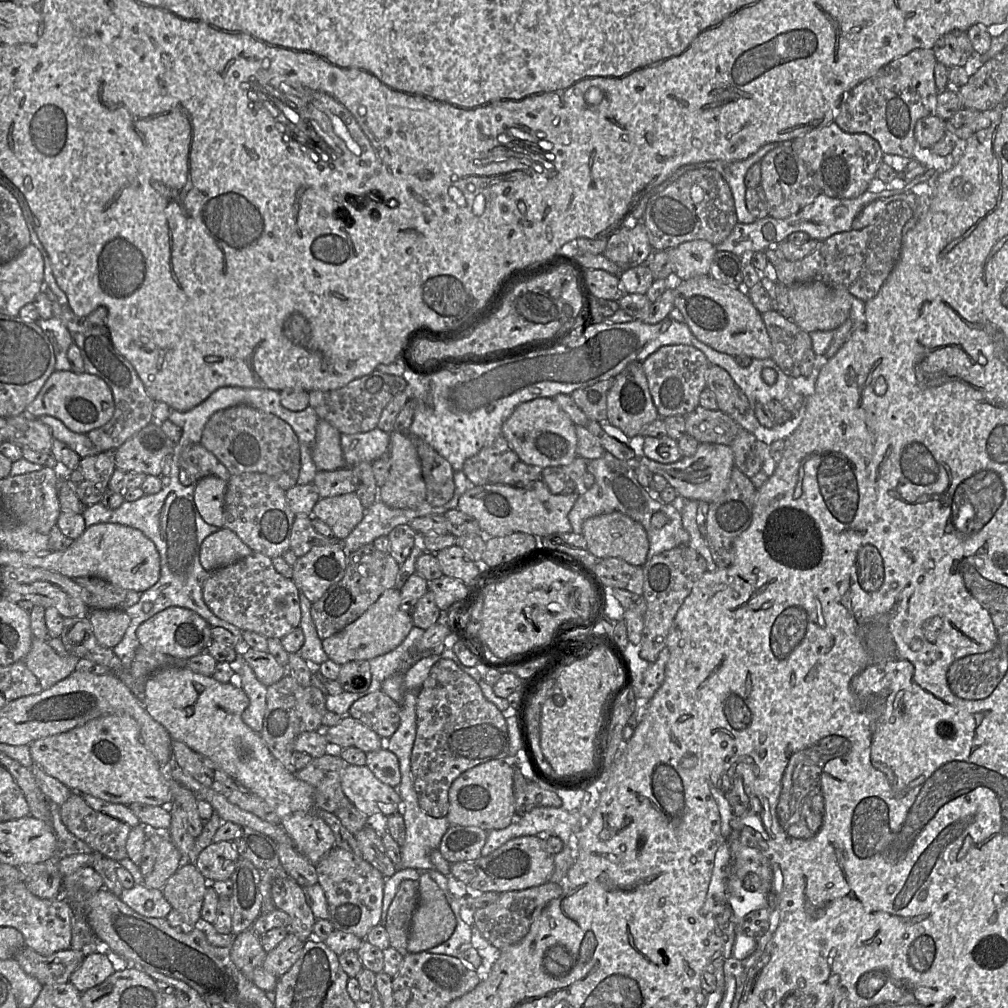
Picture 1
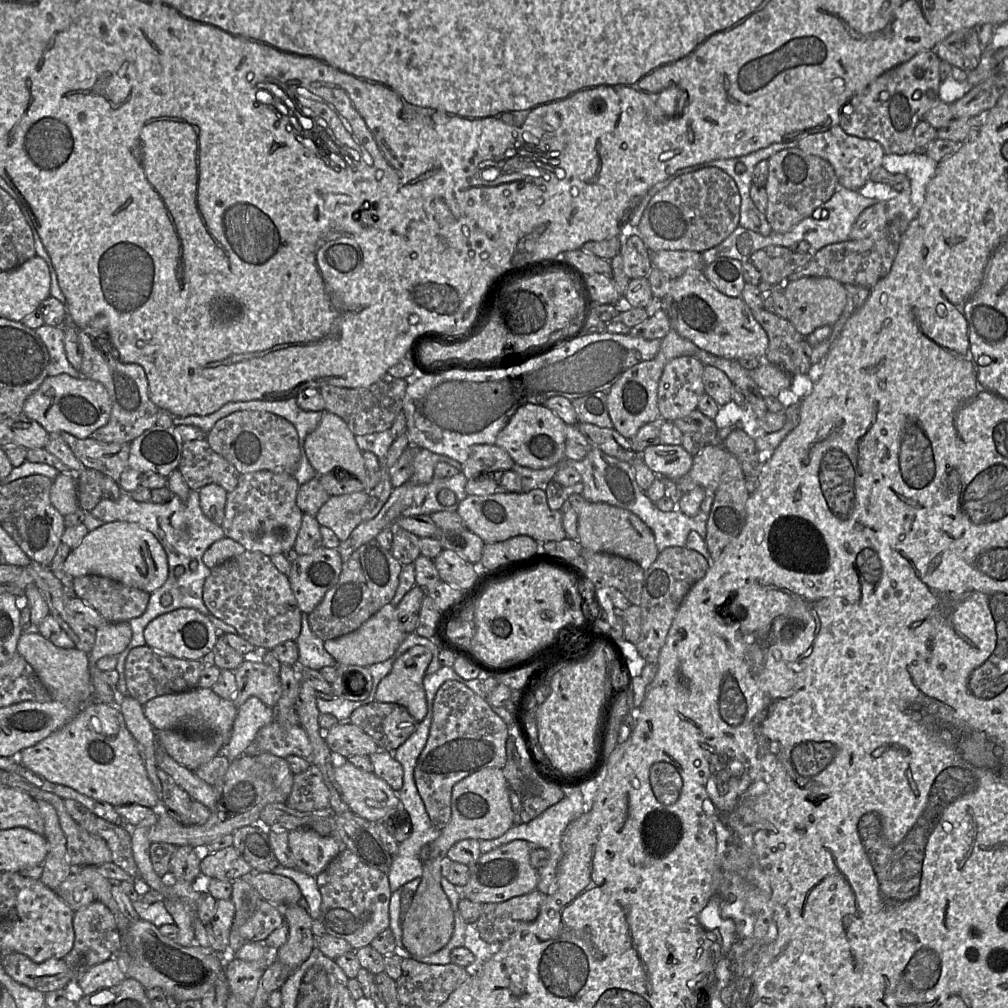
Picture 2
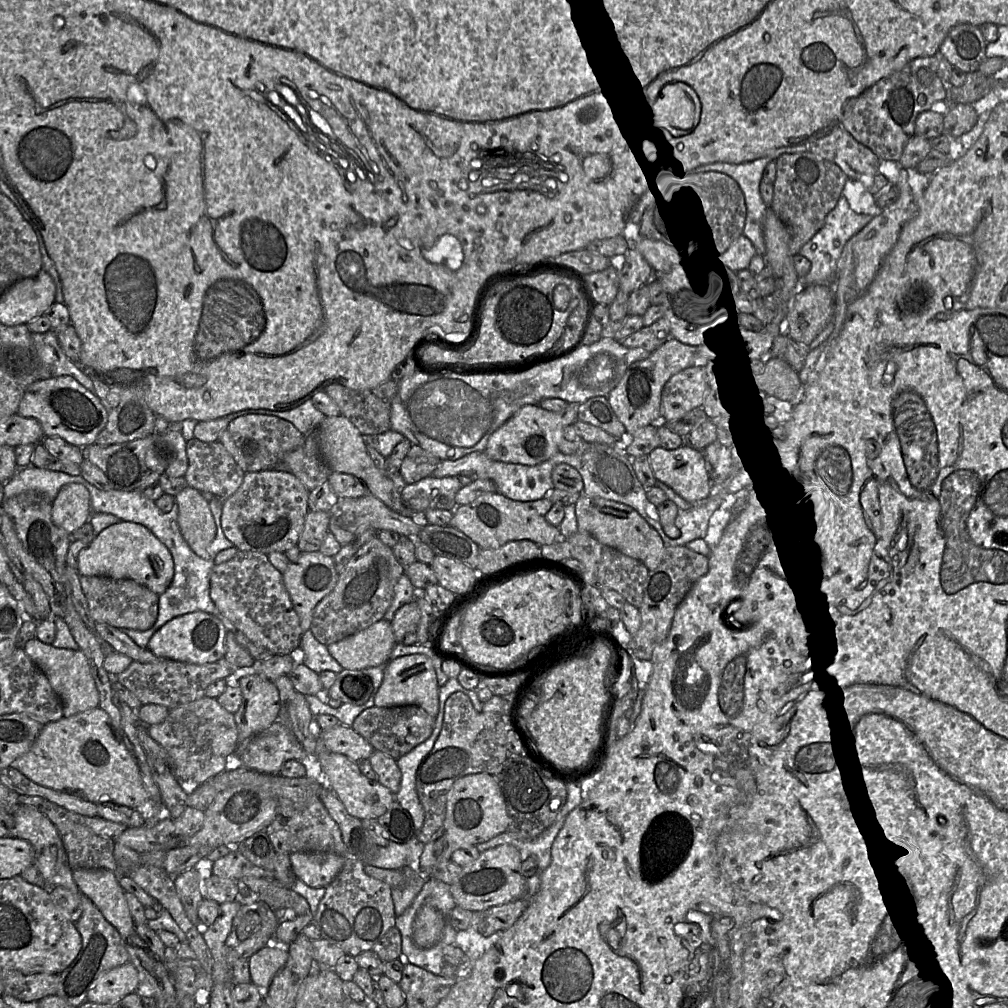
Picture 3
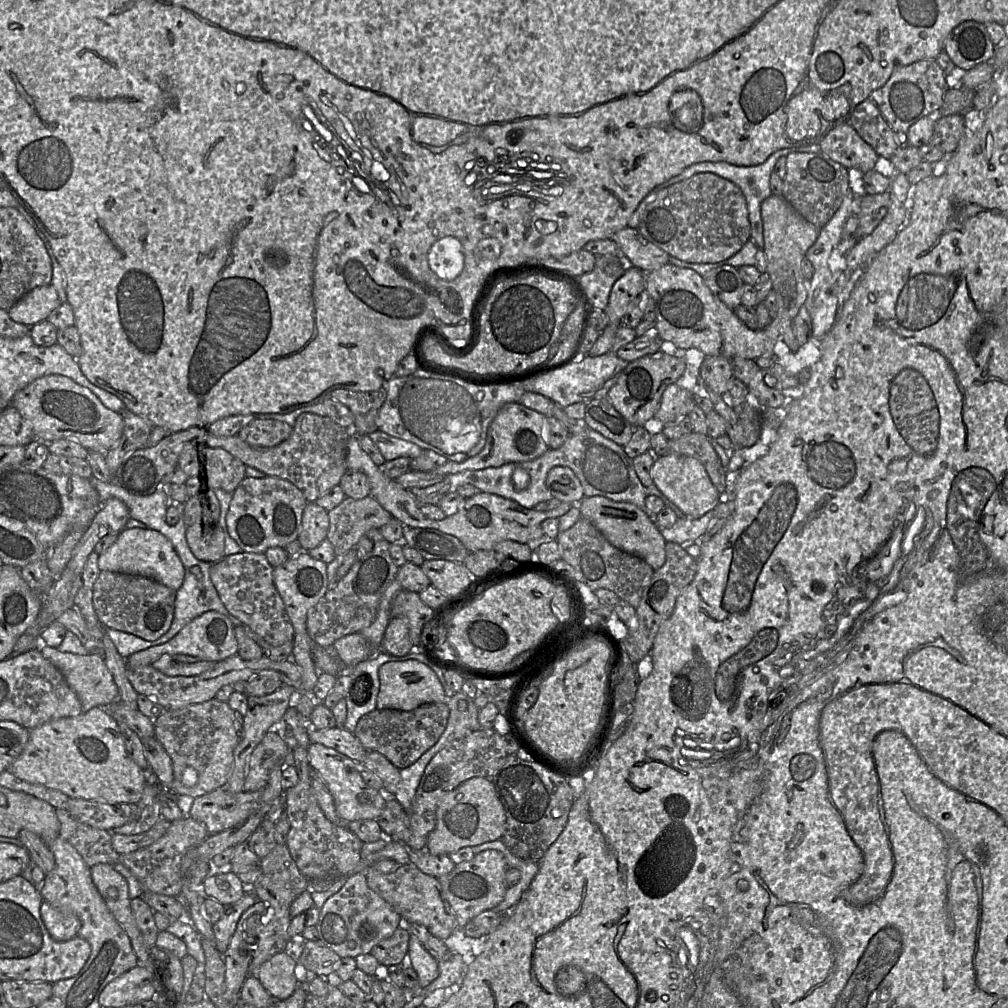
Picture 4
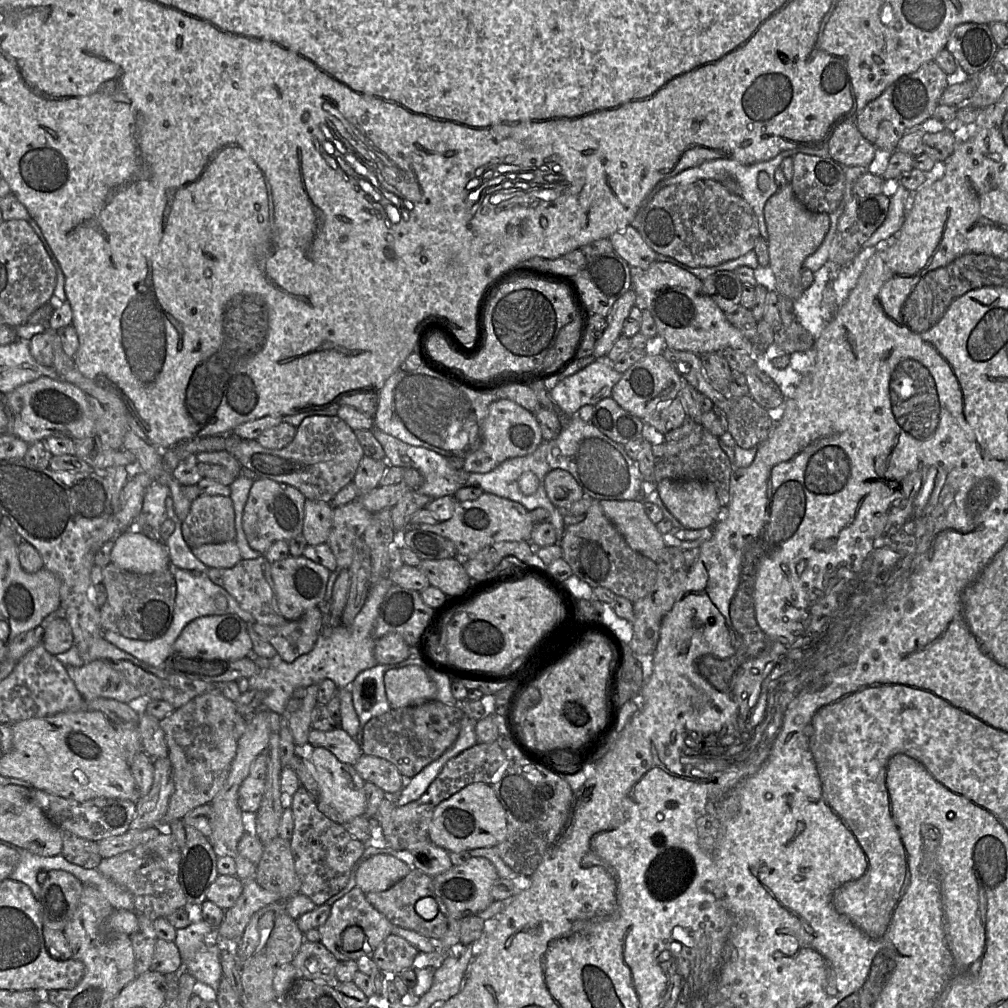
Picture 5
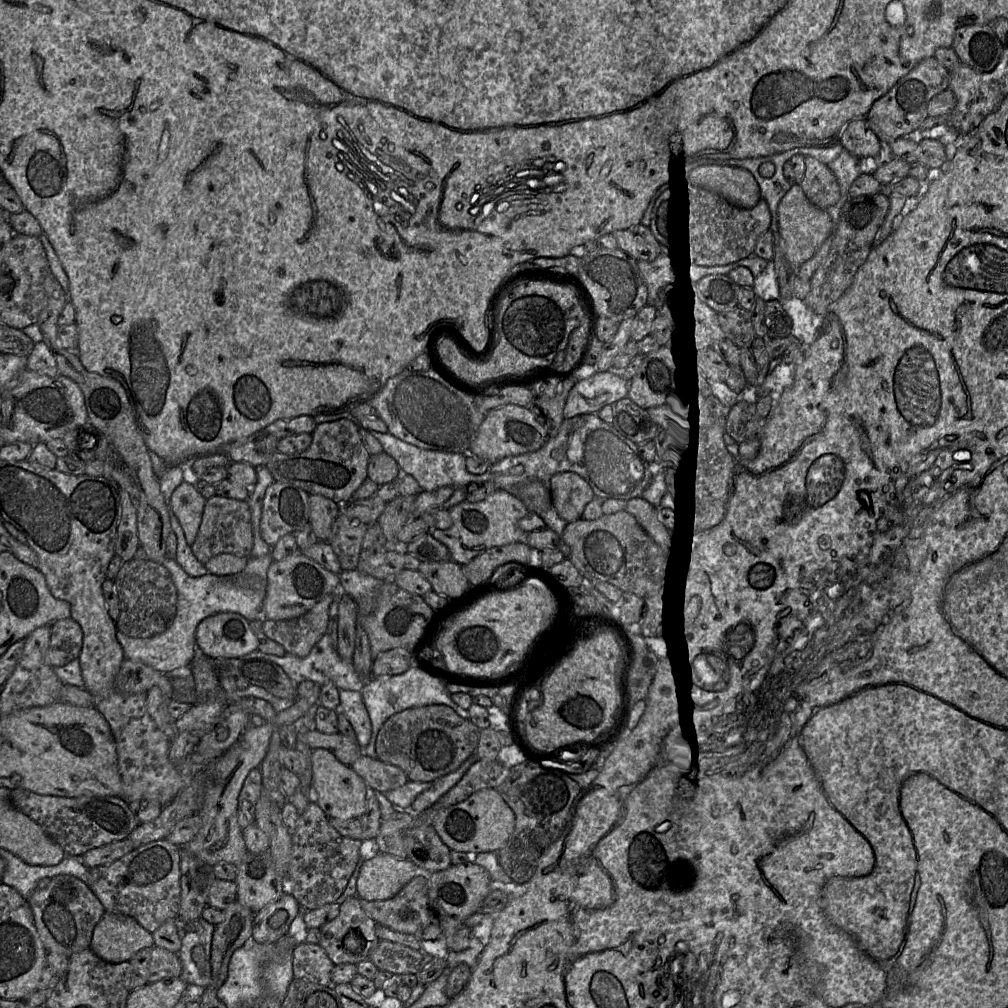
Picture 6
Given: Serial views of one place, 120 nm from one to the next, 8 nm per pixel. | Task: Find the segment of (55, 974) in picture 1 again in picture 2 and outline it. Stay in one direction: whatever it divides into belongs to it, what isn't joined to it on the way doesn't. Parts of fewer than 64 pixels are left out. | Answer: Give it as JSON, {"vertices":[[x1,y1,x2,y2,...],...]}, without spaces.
{"vertices":[[12,952,3,955,1,965,13,980,43,993,63,989,70,981,70,972,63,958,36,963,24,954]]}

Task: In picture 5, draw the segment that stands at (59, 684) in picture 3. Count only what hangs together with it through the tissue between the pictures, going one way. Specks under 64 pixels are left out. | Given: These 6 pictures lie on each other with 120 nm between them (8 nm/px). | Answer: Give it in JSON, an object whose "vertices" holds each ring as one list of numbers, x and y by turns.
{"vertices":[[102,660,84,663,80,667,65,666,76,689,86,700,95,698,114,699,129,704,143,693,129,684,114,667]]}

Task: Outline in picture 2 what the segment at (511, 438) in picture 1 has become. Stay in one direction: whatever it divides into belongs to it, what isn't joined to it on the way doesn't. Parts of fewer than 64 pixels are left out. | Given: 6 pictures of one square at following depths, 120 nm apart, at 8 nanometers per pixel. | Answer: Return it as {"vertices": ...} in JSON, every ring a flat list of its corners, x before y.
{"vertices":[[525,404,512,415,498,433,495,445,504,449,513,461,530,469,544,469,565,459,567,424,544,404]]}

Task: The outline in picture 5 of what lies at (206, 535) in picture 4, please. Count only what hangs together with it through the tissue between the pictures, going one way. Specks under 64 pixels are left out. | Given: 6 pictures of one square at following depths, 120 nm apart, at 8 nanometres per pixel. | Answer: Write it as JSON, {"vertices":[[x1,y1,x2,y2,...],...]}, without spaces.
{"vertices":[[235,541,205,544,192,548,191,551,208,568,231,568,242,559]]}

